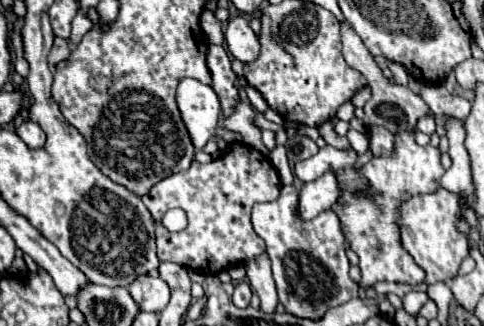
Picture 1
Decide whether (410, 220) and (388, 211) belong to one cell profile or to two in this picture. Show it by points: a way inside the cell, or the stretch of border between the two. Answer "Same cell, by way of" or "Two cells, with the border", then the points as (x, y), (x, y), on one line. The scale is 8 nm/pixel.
Two cells, with the border (425, 283), (425, 271), (413, 260), (413, 257), (401, 244), (400, 224), (398, 223), (400, 220), (400, 207), (413, 196), (432, 194), (442, 187)

